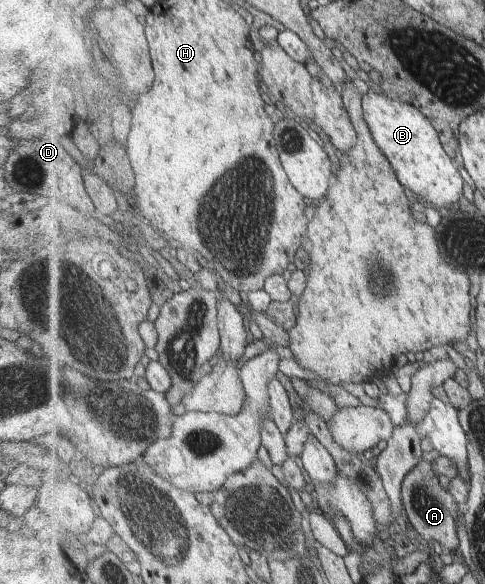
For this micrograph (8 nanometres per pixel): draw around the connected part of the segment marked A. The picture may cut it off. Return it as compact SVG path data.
M429 460L421 462L405 477L402 484L402 499L410 524L424 539L436 540L451 552L459 551L459 524L457 518L465 513L465 507L458 503L449 487L441 486L439 475Z

